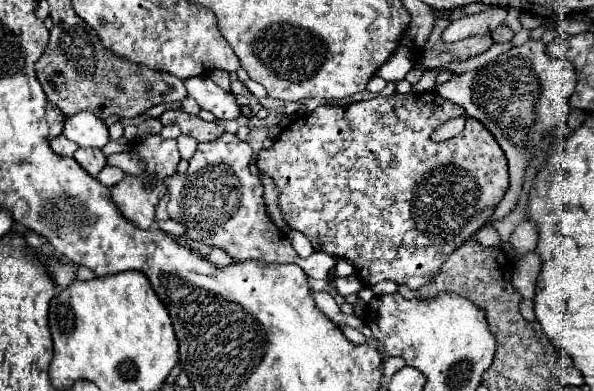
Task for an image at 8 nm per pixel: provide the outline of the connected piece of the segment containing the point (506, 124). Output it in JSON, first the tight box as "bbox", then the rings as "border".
{"bbox":[435,39,575,221],"border":[[[529,39],[527,43],[509,49],[487,65],[453,75],[447,83],[437,85],[435,91],[467,111],[467,117],[481,121],[497,139],[509,161],[509,191],[493,213],[493,221],[505,217],[517,203],[521,189],[523,171],[529,163],[533,147],[543,139],[543,135],[555,125],[567,123],[569,97],[575,85],[575,69],[569,61],[547,55],[547,49],[541,41]]]}

